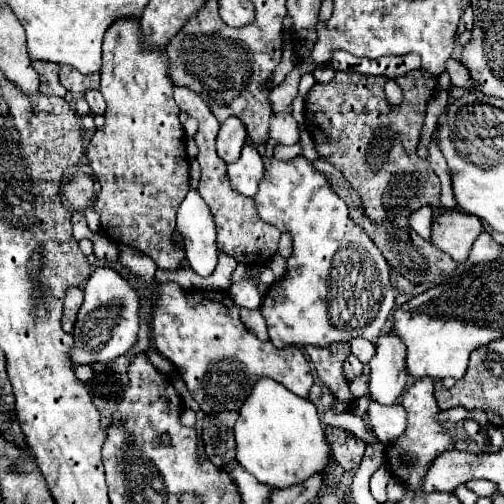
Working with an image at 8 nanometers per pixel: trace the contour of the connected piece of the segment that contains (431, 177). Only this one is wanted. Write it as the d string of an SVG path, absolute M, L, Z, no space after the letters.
M415 70L411 74L395 78L399 88L403 90L403 102L399 106L391 106L387 102L385 82L387 78L383 76L365 76L355 72L337 72L331 82L317 82L305 96L305 124L311 124L307 126L307 130L315 140L319 158L335 164L335 168L349 180L349 184L355 184L355 190L359 192L363 204L363 214L377 224L391 222L399 228L409 228L409 216L421 206L431 206L433 212L439 212L439 178L429 162L417 156L425 106L435 92L437 78L431 74L423 74L423 70Z

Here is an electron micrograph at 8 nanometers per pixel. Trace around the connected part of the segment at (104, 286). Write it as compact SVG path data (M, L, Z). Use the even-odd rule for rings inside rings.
M97 268L87 284L85 284L85 302L77 314L77 322L73 326L75 364L93 364L93 362L109 362L121 354L125 354L137 338L139 332L139 312L141 312L141 296L139 290L131 286L117 270L113 268Z

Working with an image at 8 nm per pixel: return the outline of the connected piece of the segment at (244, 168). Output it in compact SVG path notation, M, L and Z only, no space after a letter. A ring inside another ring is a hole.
M245 144L239 160L229 164L231 186L243 196L257 194L257 188L259 188L259 182L263 180L263 174L265 174L263 160L261 160L257 148L251 144Z

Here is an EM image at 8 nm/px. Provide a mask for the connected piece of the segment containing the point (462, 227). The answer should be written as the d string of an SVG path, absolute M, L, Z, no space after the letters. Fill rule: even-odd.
M451 210L435 216L431 224L431 242L445 250L457 264L465 264L469 260L469 252L477 236L483 232L483 224L479 218Z

